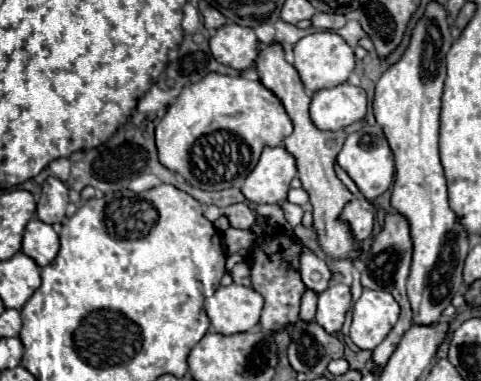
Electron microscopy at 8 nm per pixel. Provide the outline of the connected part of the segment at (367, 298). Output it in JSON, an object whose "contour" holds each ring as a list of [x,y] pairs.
{"contour":[[[363,290],[353,308],[351,340],[357,348],[375,350],[399,320],[399,304],[385,290]]]}

